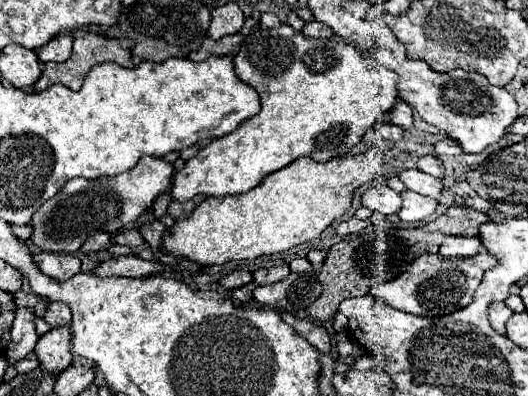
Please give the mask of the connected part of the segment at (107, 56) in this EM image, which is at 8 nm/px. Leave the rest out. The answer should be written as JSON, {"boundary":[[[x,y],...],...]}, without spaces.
{"boundary":[[[79,29],[73,35],[73,55],[65,63],[45,63],[39,81],[33,85],[33,91],[39,93],[39,91],[47,89],[47,87],[51,87],[55,83],[61,83],[61,85],[65,85],[65,87],[69,87],[73,91],[79,91],[85,75],[89,73],[89,69],[99,65],[99,63],[105,63],[105,61],[113,61],[113,63],[123,65],[123,67],[133,67],[131,45],[133,45],[131,39],[127,39],[127,49],[125,49],[121,39],[109,39],[109,37],[103,37],[103,35],[97,35],[97,33],[87,33],[87,31]]]}

